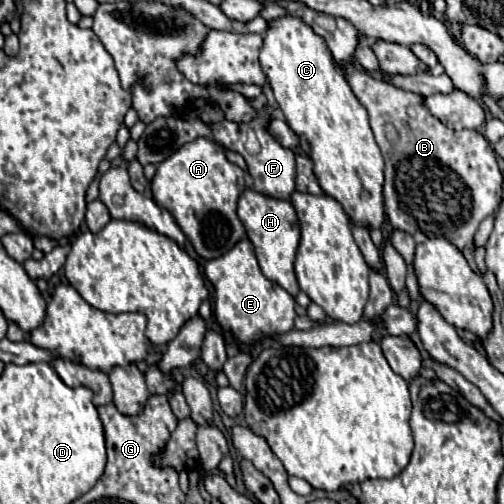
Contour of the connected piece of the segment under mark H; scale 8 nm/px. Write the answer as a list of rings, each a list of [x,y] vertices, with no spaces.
[[[246,188],[238,200],[238,216],[248,232],[248,238],[254,244],[256,258],[260,262],[264,276],[268,280],[280,284],[292,296],[296,296],[300,292],[300,288],[298,288],[298,280],[294,274],[294,260],[296,260],[298,242],[300,242],[300,222],[298,222],[292,202],[278,200],[278,198],[260,194],[252,188]]]

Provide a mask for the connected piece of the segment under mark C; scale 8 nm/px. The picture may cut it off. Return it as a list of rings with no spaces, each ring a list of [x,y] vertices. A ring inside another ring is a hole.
[[[286,14],[268,20],[268,28],[264,32],[264,44],[260,50],[260,64],[274,92],[274,98],[280,110],[284,112],[288,126],[300,138],[300,148],[308,150],[308,156],[314,162],[314,174],[320,182],[320,188],[342,204],[344,212],[350,216],[354,224],[380,228],[384,222],[384,198],[382,198],[384,160],[370,130],[366,108],[358,102],[350,84],[346,82],[344,72],[332,60],[326,40],[314,34],[314,30],[306,26],[306,22],[302,22],[302,18],[298,16]]]

